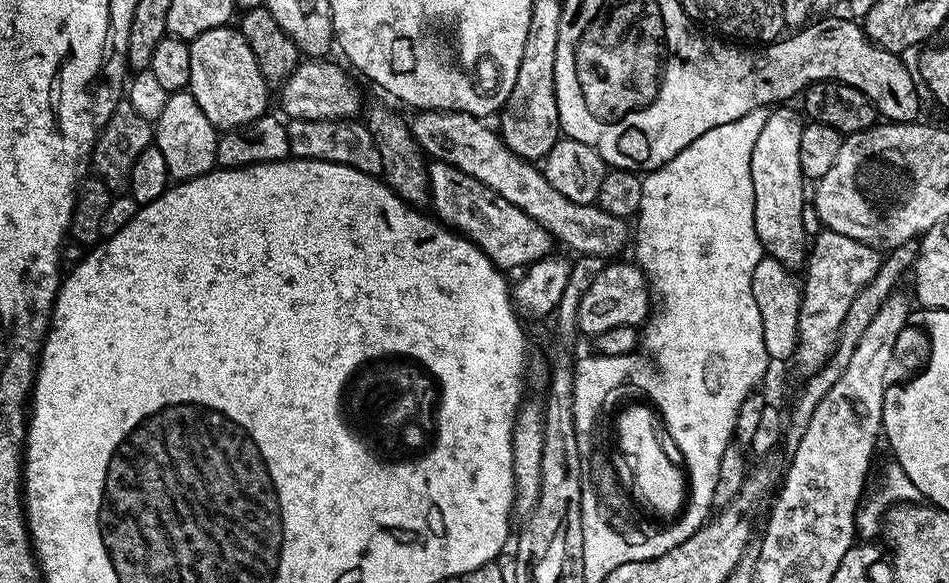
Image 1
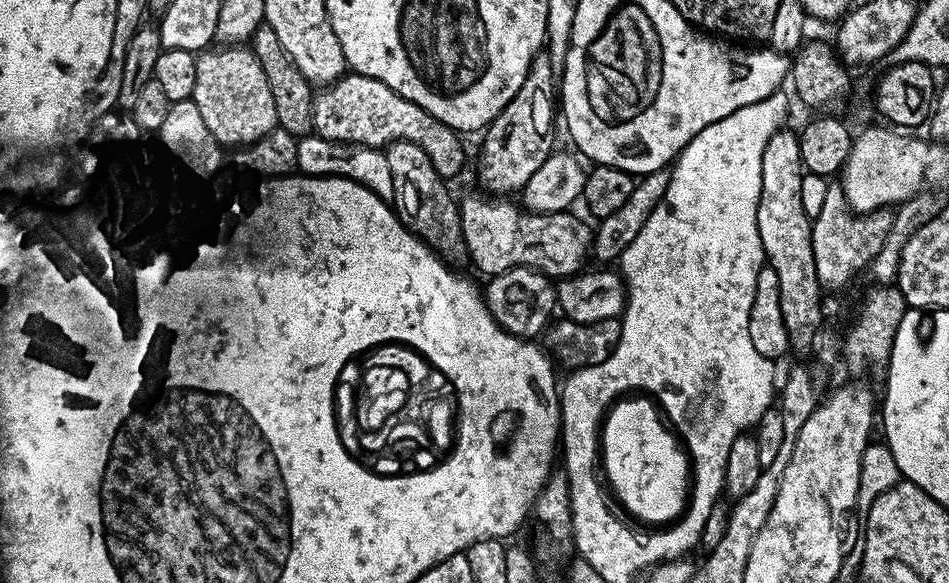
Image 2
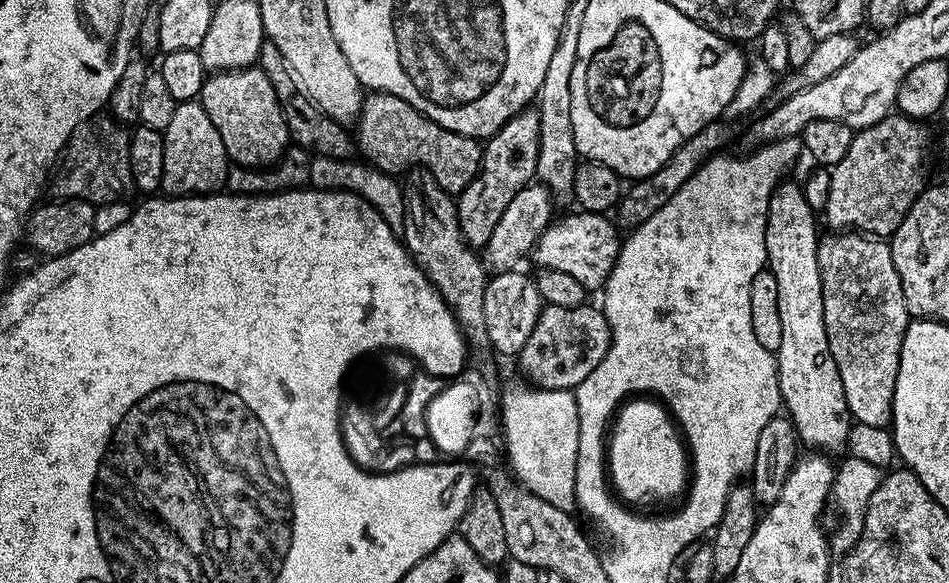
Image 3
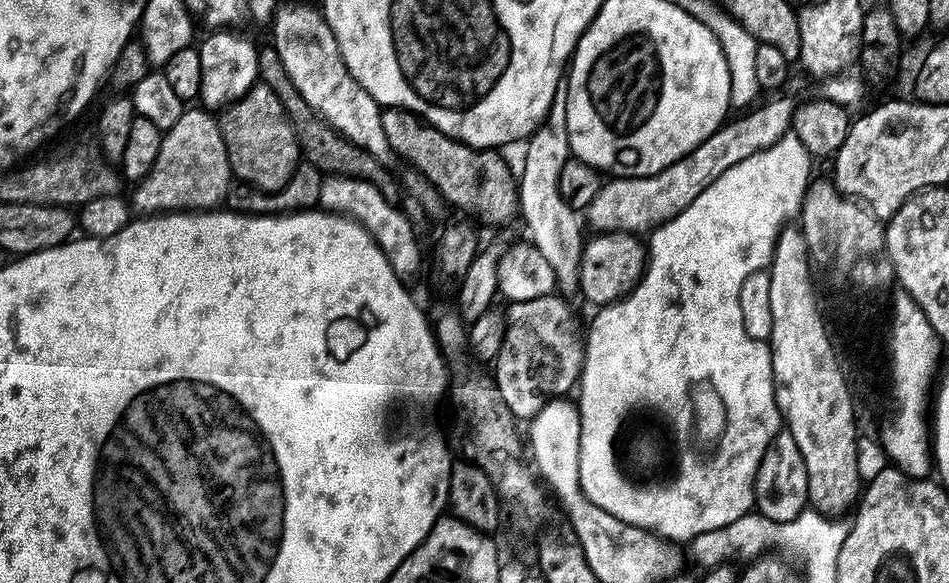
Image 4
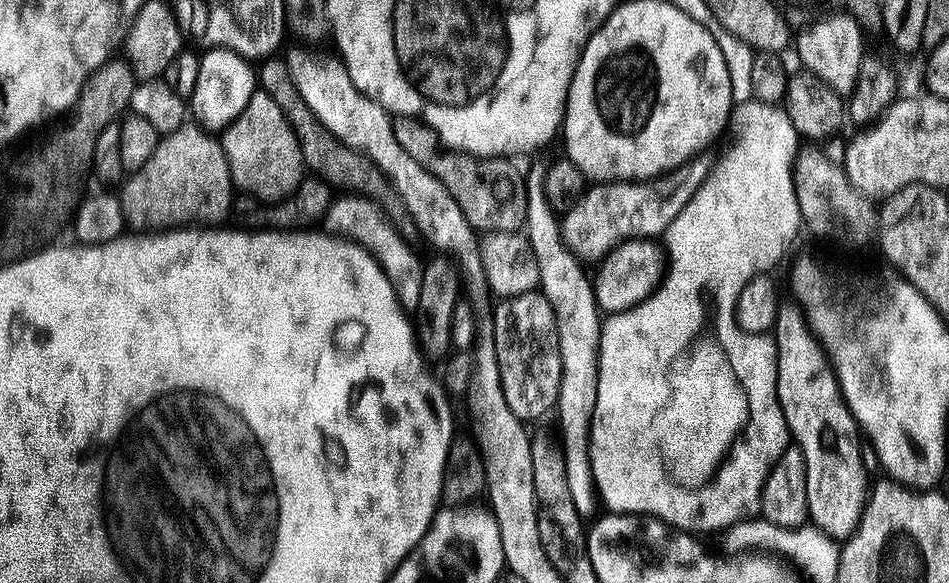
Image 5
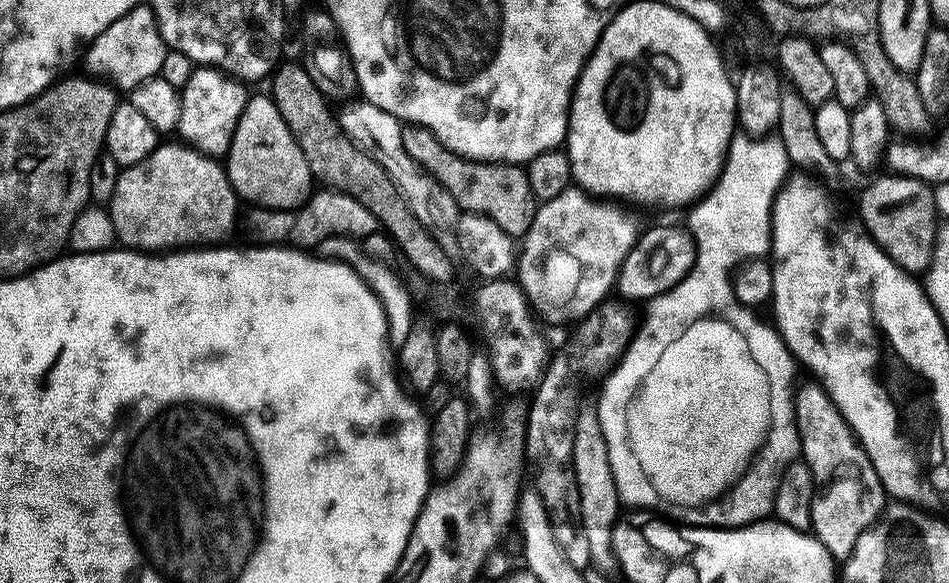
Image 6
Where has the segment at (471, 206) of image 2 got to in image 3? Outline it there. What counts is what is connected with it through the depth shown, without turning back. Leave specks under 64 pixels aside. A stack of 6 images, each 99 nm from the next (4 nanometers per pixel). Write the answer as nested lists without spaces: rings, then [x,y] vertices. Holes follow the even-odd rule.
[[[576,210],[573,216],[559,220],[560,217],[549,224],[536,240],[530,253],[531,259],[536,259],[540,268],[553,268],[562,270],[562,274],[570,274],[570,278],[582,282],[585,290],[603,289],[620,254],[622,236],[619,236],[621,233],[617,225],[607,215],[583,210]]]

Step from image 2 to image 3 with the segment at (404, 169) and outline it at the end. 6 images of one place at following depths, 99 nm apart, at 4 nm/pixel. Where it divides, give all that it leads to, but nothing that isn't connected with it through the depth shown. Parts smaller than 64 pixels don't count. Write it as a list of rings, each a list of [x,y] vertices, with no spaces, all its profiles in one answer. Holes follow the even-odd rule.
[[[413,167],[403,177],[402,184],[406,189],[402,233],[404,246],[446,302],[464,333],[465,341],[471,347],[473,344],[474,347],[480,348],[476,352],[476,360],[484,364],[488,360],[488,354],[490,355],[483,309],[483,294],[486,293],[490,279],[486,273],[486,265],[477,249],[469,248],[464,243],[464,235],[458,226],[453,193],[442,190],[442,186],[434,182],[434,176],[424,168]]]

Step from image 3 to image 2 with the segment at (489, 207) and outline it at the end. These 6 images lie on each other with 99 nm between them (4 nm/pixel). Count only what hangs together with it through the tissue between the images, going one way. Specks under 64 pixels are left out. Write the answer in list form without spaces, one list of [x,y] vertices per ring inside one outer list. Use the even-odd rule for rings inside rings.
[[[547,51],[537,52],[526,70],[526,82],[518,86],[518,94],[493,118],[483,133],[484,145],[480,148],[480,184],[488,194],[519,193],[530,182],[534,170],[550,158],[556,144],[558,128],[558,73],[553,70]]]

